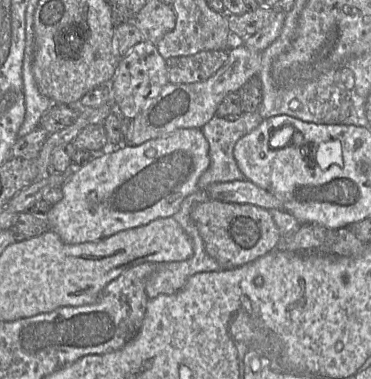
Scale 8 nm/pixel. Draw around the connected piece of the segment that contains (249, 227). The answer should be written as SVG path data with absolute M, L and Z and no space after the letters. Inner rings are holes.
M208 200L193 206L190 213L206 253L217 261L221 270L240 267L277 247L281 234L269 210L253 205Z

